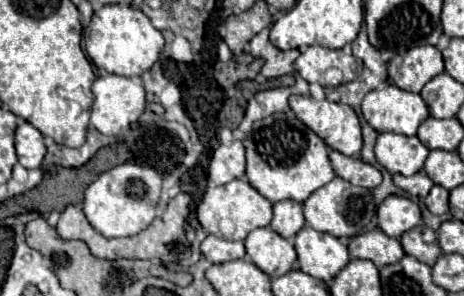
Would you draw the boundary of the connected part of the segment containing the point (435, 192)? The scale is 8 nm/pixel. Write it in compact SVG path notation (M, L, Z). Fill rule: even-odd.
M434 185L428 193L428 197L424 199L424 203L430 209L430 213L444 215L444 213L448 213L448 191L440 185Z

